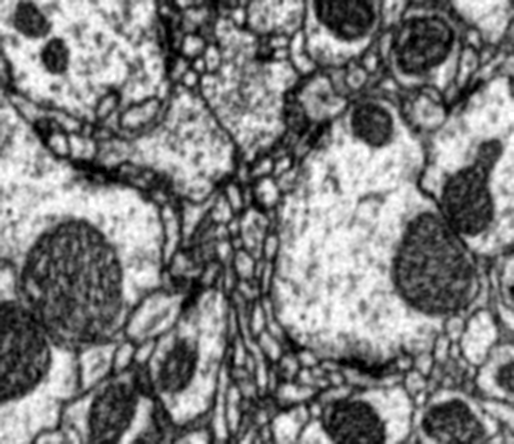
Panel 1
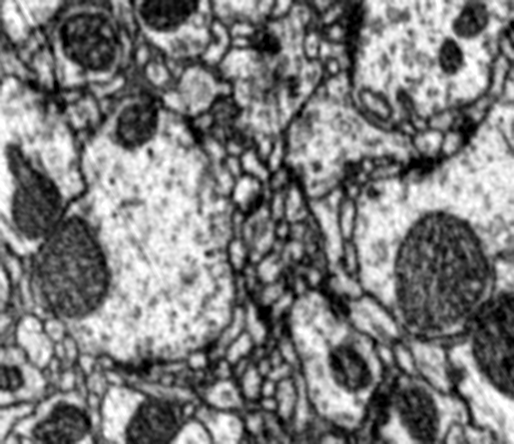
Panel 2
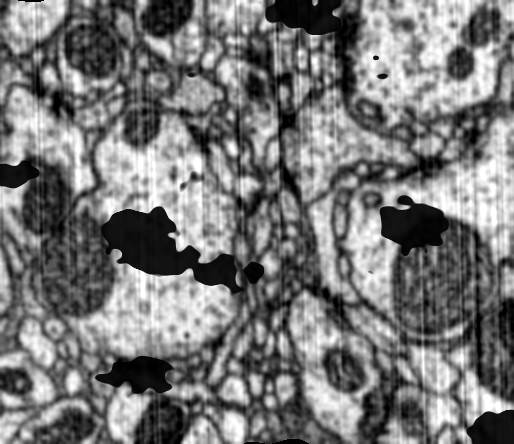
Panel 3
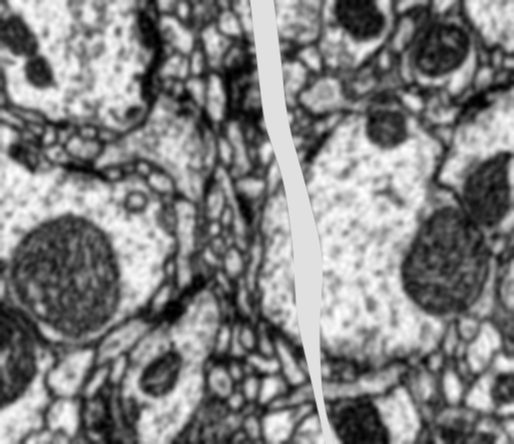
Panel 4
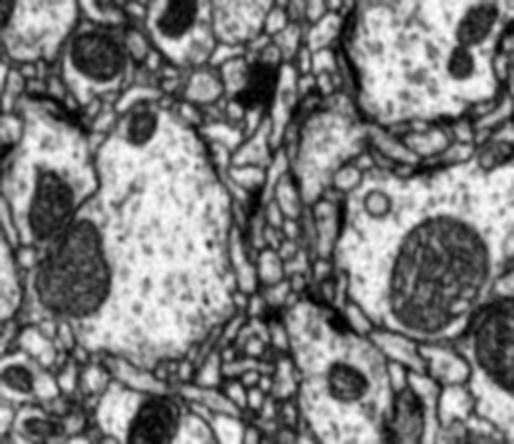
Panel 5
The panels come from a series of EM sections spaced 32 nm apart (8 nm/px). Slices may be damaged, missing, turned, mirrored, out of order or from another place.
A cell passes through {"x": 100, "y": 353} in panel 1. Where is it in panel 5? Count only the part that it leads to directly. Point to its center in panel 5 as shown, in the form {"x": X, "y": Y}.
{"x": 446, "y": 363}

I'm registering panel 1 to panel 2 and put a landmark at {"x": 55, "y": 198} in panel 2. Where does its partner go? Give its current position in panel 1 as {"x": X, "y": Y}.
{"x": 447, "y": 196}

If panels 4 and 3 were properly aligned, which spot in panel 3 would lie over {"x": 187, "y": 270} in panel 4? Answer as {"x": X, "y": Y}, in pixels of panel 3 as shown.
{"x": 324, "y": 273}

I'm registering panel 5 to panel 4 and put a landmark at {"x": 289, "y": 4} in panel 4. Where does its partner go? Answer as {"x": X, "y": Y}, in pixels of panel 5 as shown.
{"x": 240, "y": 1}

